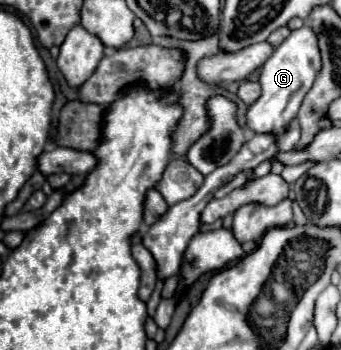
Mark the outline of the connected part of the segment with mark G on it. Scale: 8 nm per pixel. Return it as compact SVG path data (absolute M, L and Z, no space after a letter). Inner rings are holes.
M303 26L299 30L293 30L289 38L279 48L275 48L273 54L265 60L265 64L259 68L257 76L259 84L255 80L243 80L239 84L237 96L245 104L251 104L251 100L255 100L245 112L245 128L251 130L253 134L273 134L273 136L285 134L299 112L303 96L309 92L315 80L315 72L319 72L319 46L311 28Z

